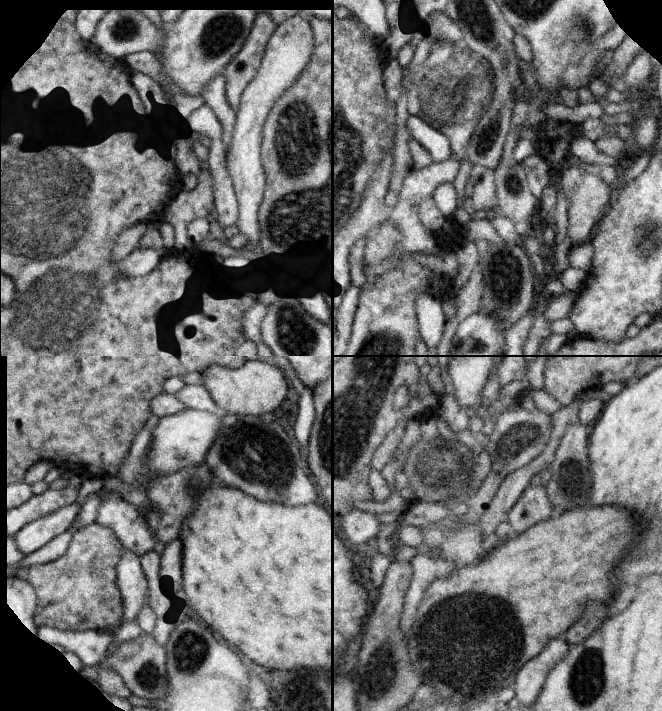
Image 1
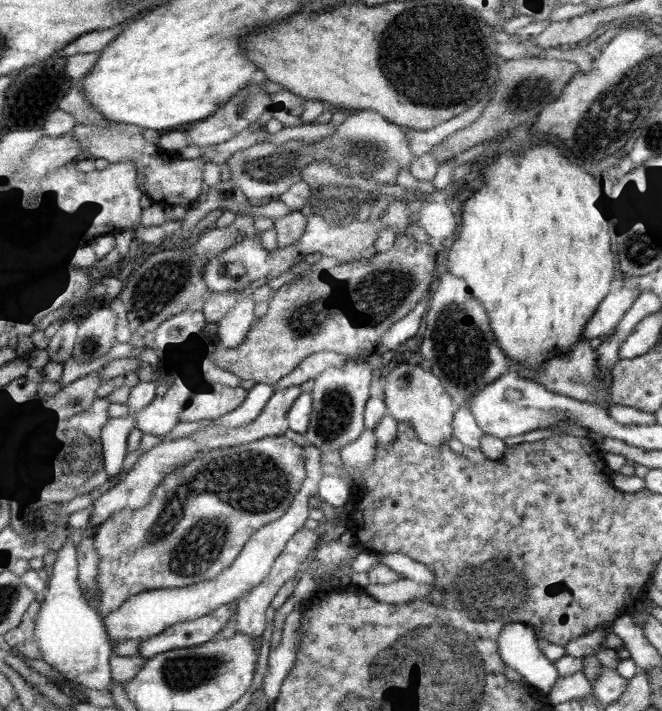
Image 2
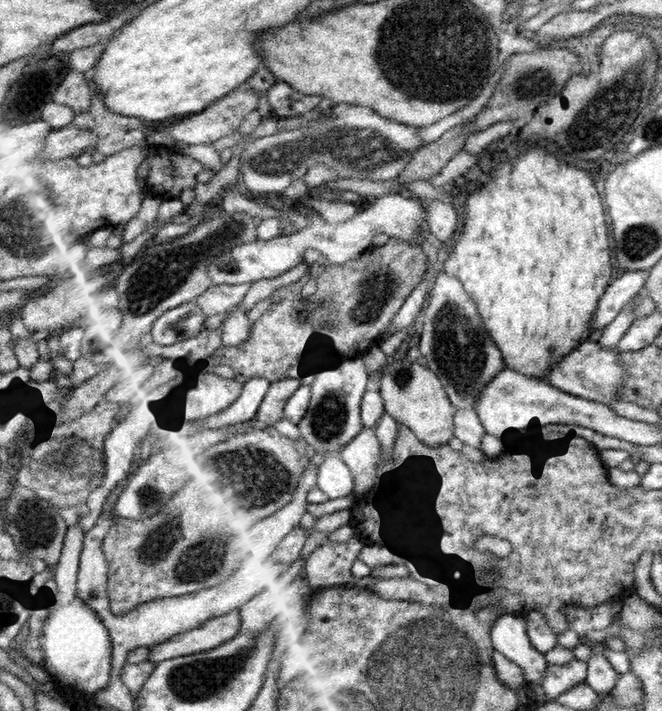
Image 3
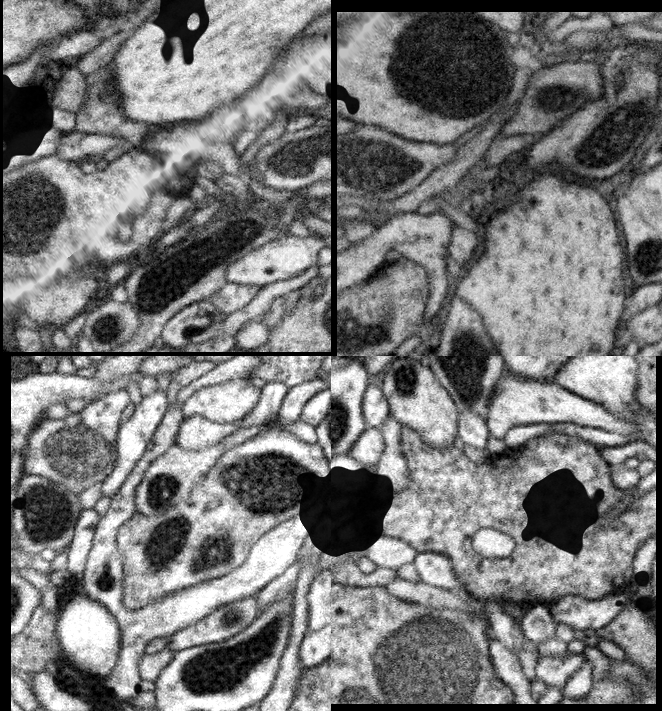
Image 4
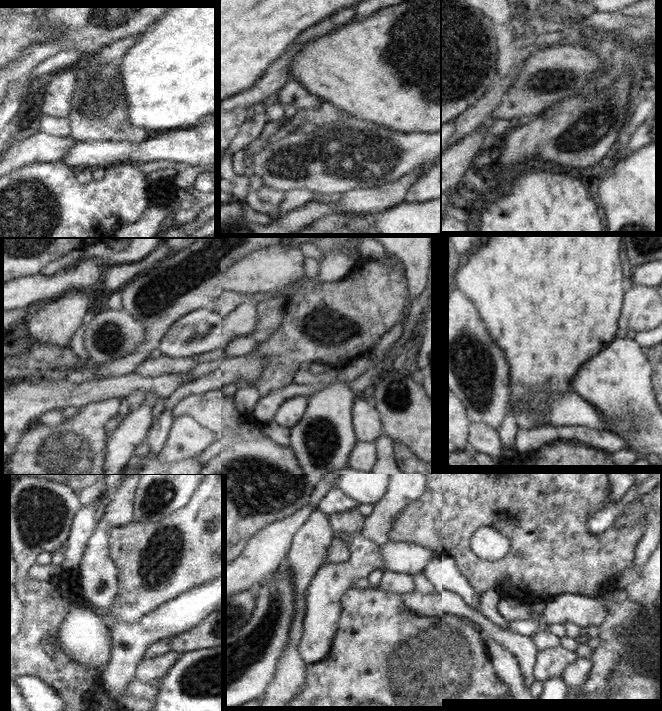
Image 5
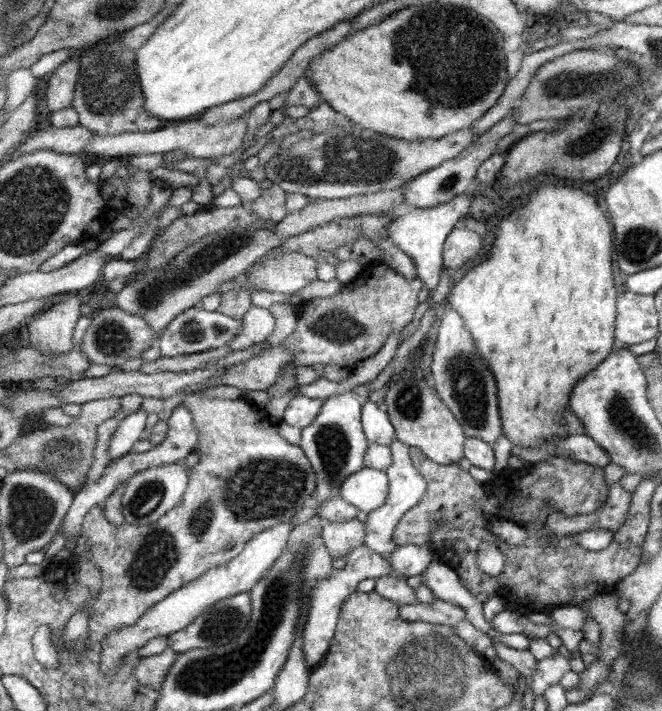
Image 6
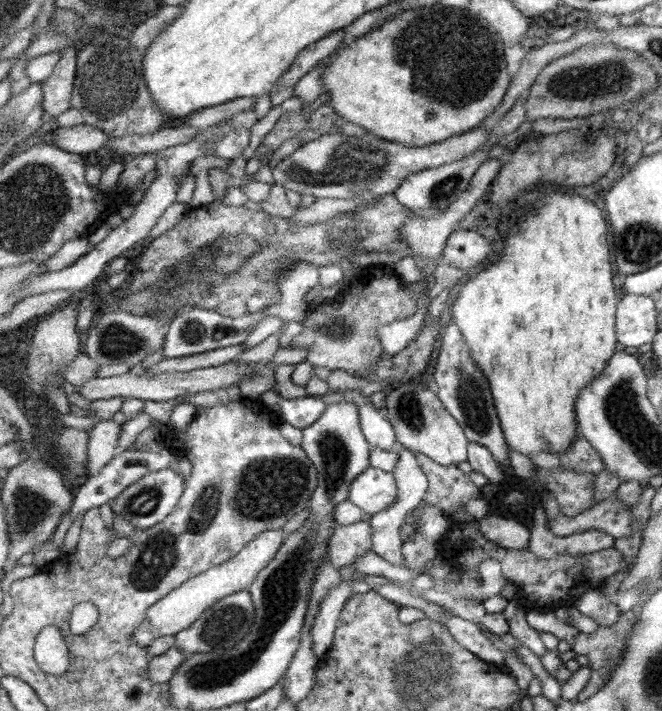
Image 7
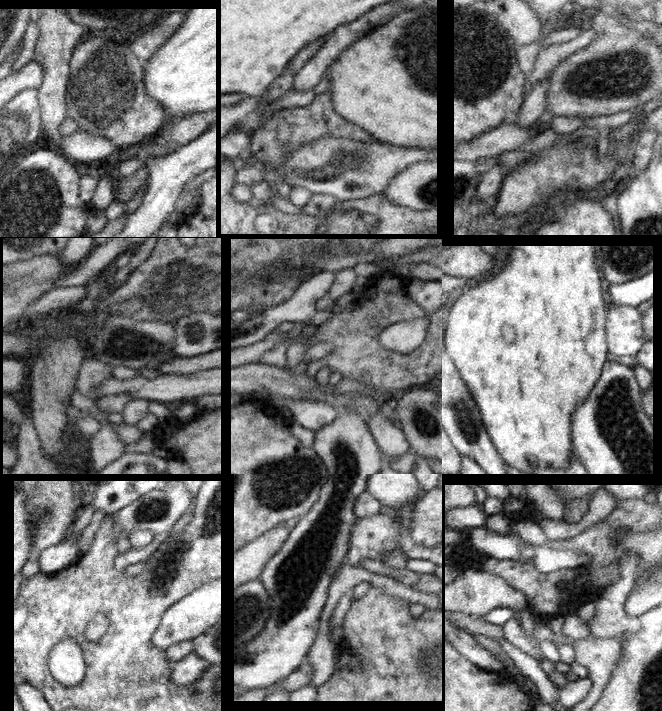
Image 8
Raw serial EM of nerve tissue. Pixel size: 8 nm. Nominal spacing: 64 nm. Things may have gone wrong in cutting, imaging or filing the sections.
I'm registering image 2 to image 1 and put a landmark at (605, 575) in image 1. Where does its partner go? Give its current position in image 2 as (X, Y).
(288, 10)

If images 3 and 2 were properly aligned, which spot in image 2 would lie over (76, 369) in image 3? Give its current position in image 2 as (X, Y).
(72, 363)

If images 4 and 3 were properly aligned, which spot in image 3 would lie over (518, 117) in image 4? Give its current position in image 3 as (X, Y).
(504, 101)

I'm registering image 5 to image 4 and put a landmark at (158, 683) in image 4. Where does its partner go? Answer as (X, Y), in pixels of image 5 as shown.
(153, 686)

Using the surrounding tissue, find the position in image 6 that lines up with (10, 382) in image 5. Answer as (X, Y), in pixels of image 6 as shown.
(6, 380)

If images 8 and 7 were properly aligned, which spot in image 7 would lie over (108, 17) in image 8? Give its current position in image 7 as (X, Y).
(113, 9)

